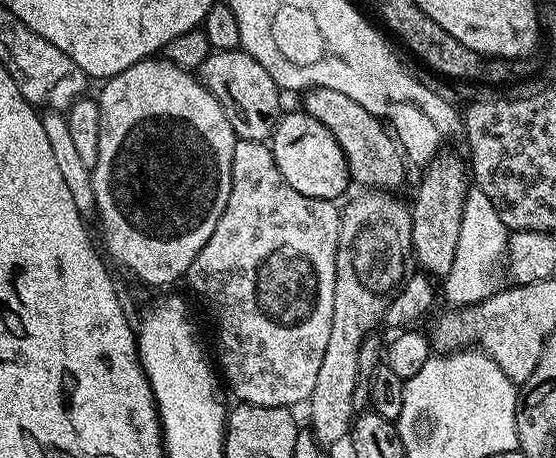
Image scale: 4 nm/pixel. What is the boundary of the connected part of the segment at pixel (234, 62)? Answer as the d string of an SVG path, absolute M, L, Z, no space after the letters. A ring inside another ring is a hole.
M213 50L203 60L199 77L205 86L223 104L227 116L231 120L231 128L238 138L252 142L265 142L272 139L273 129L277 127L277 119L283 113L281 107L282 91L275 84L271 72L255 60L246 50Z

